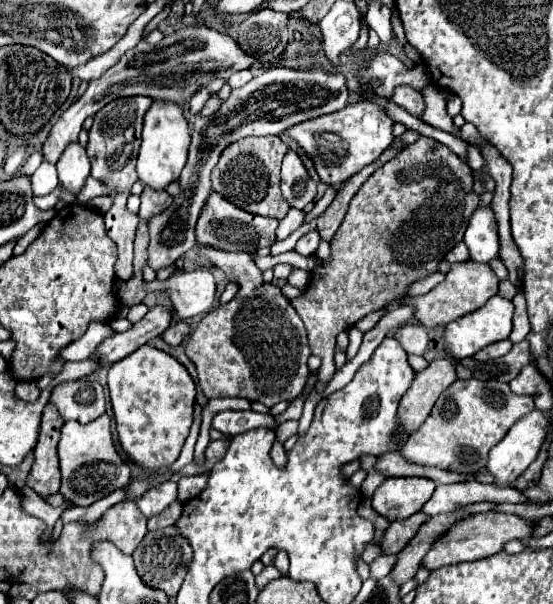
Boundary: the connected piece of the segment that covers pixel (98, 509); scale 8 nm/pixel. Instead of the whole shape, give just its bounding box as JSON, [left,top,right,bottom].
[61,491,125,523]

